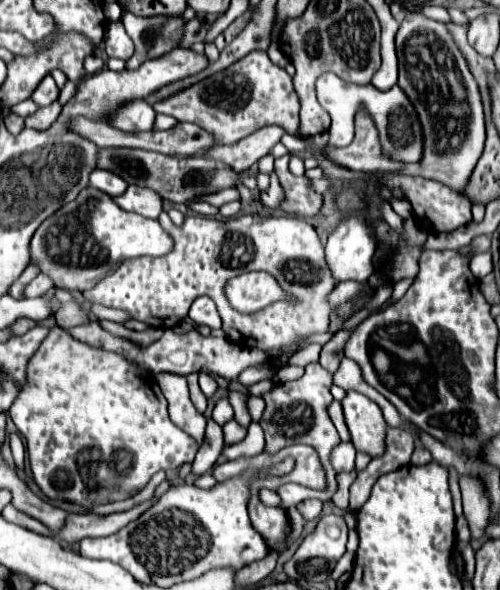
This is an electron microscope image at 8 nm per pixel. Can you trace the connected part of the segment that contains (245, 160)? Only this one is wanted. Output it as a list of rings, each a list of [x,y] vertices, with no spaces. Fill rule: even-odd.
[[[265,126],[263,130],[257,130],[257,134],[251,134],[249,138],[243,138],[233,146],[217,146],[211,158],[221,158],[221,162],[229,162],[233,170],[247,170],[259,158],[269,154],[271,146],[279,143],[284,134],[286,132],[280,126]]]

